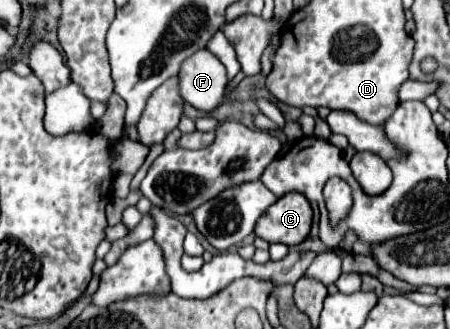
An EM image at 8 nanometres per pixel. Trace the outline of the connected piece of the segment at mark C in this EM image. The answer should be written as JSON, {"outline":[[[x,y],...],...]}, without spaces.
{"outline":[[[291,191],[279,197],[265,215],[257,221],[255,235],[269,243],[285,243],[297,245],[301,243],[309,231],[313,221],[313,209],[305,195]]]}

